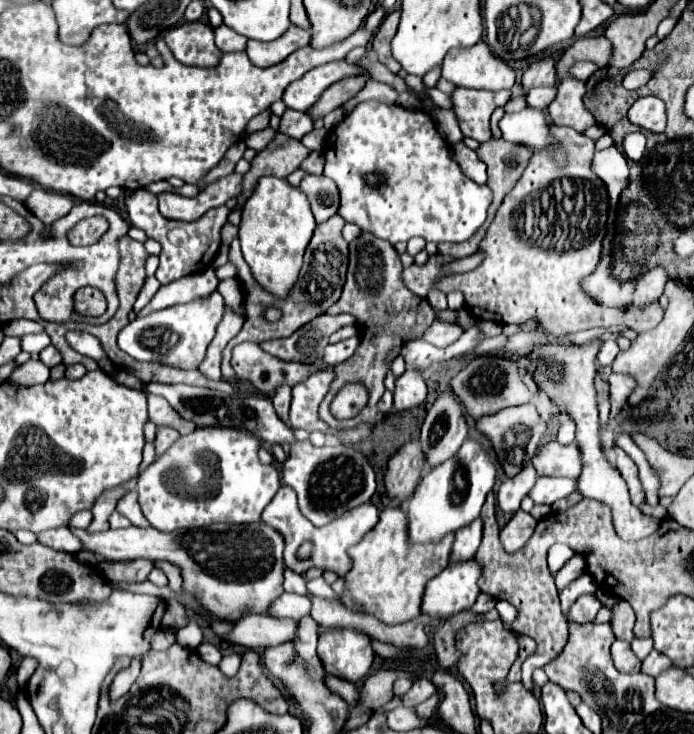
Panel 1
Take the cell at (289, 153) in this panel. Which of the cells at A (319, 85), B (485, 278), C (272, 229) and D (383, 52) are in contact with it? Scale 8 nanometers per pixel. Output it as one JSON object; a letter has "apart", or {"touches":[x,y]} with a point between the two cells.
{"A":"apart","B":"apart","C":{"touches":[261,178]},"D":"apart"}

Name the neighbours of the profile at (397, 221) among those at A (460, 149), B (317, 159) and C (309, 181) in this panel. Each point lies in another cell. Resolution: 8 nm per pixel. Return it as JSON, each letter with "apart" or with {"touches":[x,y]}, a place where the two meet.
{"A":{"touches":[461,170]},"B":{"touches":[324,161]},"C":{"touches":[337,189]}}

